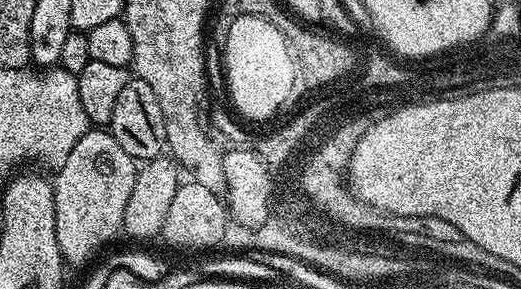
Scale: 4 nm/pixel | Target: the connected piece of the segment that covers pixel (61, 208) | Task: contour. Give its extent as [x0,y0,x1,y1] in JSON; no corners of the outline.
[52,130,137,265]

